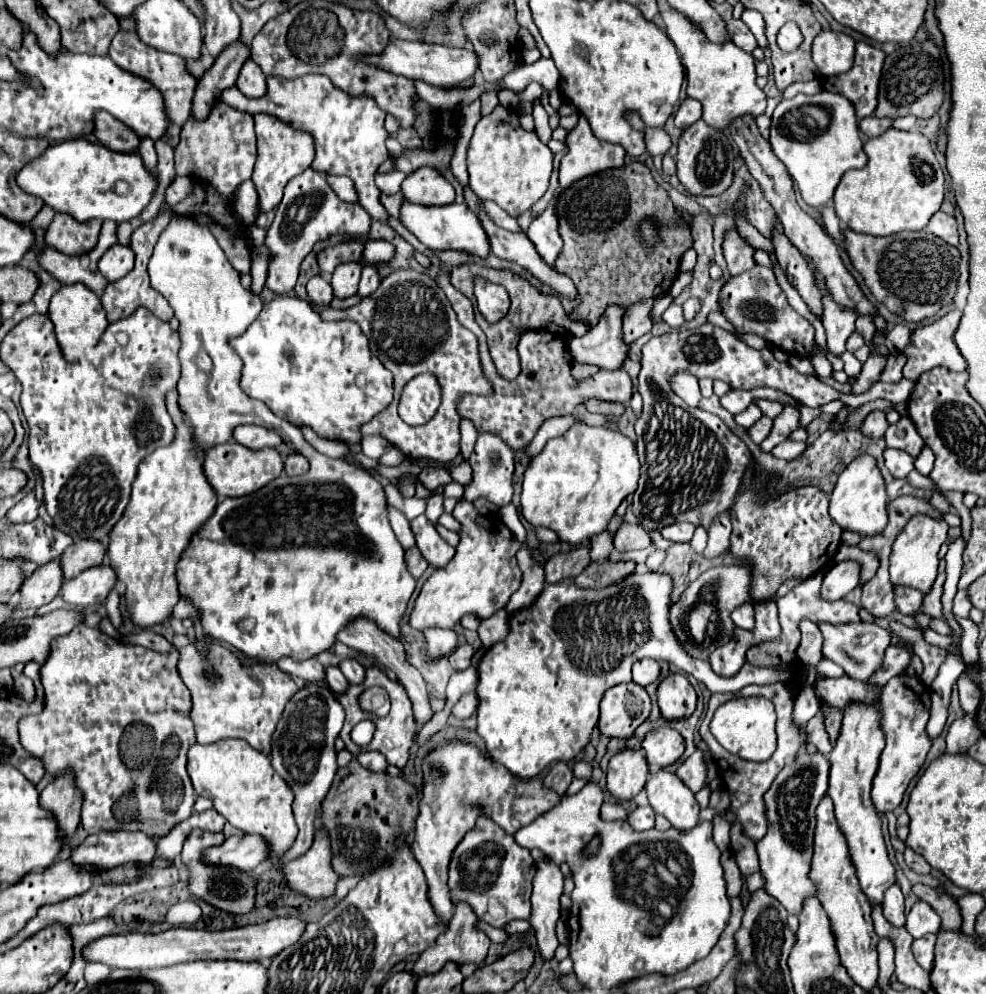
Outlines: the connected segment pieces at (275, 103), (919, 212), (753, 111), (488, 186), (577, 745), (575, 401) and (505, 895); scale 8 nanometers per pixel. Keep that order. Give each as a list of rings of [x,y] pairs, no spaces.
[[[302,75],[296,79],[268,77],[268,93],[262,99],[244,97],[236,87],[232,87],[220,95],[220,101],[248,113],[274,115],[284,123],[310,133],[316,149],[316,157],[310,167],[326,175],[350,177],[358,191],[358,203],[372,219],[386,221],[388,213],[380,203],[380,189],[374,183],[374,173],[388,159],[386,139],[390,135],[384,129],[386,113],[382,113],[370,95],[352,97],[350,93],[340,91],[326,75]]]
[[[890,129],[878,139],[864,143],[868,163],[860,171],[842,175],[836,193],[836,213],[848,229],[868,235],[892,235],[898,231],[918,231],[944,201],[944,171],[932,151],[932,141],[916,129]]]
[[[670,9],[662,13],[662,19],[666,23],[666,33],[674,41],[676,49],[682,53],[682,63],[686,67],[688,77],[688,97],[698,99],[704,107],[702,119],[720,129],[726,131],[728,123],[740,115],[750,113],[752,117],[758,117],[766,109],[766,97],[764,91],[756,85],[756,71],[754,71],[754,57],[742,49],[738,49],[732,43],[716,45],[706,39],[684,15]]]
[[[496,107],[490,115],[478,121],[468,149],[468,183],[480,199],[494,201],[506,213],[518,217],[544,195],[550,173],[552,151],[538,139],[534,131],[524,131],[520,127],[516,109]]]
[[[634,573],[630,575],[630,579],[622,581],[622,583],[616,583],[616,585],[610,585],[610,587],[604,587],[604,589],[580,589],[576,587],[570,579],[564,579],[556,585],[544,585],[544,591],[540,593],[540,597],[526,609],[520,609],[516,613],[510,615],[510,633],[508,637],[502,641],[502,643],[496,643],[494,647],[486,649],[486,653],[482,655],[480,663],[478,663],[478,687],[476,687],[476,693],[478,693],[478,725],[476,725],[476,731],[478,735],[482,737],[484,745],[486,745],[486,751],[488,755],[492,757],[492,761],[504,765],[512,775],[516,775],[518,779],[534,779],[538,777],[552,761],[572,761],[588,743],[590,743],[590,737],[592,737],[592,731],[594,727],[598,725],[598,703],[604,695],[606,689],[618,685],[618,683],[626,683],[630,681],[630,667],[634,661],[638,659],[644,659],[644,657],[650,657],[650,659],[656,659],[656,661],[668,661],[668,663],[674,663],[676,667],[680,667],[682,671],[694,675],[700,683],[704,683],[708,687],[710,693],[736,693],[740,691],[744,685],[750,685],[750,683],[756,683],[756,685],[766,685],[766,683],[772,683],[772,681],[784,681],[784,679],[790,679],[790,675],[786,671],[772,671],[772,669],[760,669],[760,667],[754,667],[750,663],[744,663],[742,669],[734,675],[734,677],[720,677],[712,671],[710,663],[708,661],[698,661],[690,655],[686,655],[686,651],[682,649],[682,645],[678,643],[674,631],[670,629],[670,621],[668,621],[668,609],[670,609],[670,593],[672,593],[672,579],[668,575],[662,575],[662,573]]]
[[[440,271],[436,275],[436,281],[438,281],[438,285],[442,285],[442,291],[450,299],[452,309],[458,315],[458,321],[478,337],[482,367],[494,385],[494,395],[488,395],[488,397],[464,395],[458,401],[458,415],[462,419],[472,421],[478,433],[498,435],[498,437],[502,437],[504,443],[508,443],[508,447],[512,451],[516,451],[516,449],[520,449],[532,441],[532,437],[536,435],[536,431],[540,429],[540,425],[546,419],[560,417],[560,415],[572,415],[572,413],[576,413],[576,409],[580,405],[584,405],[590,399],[616,401],[616,403],[624,403],[624,405],[630,403],[632,381],[624,369],[616,369],[616,371],[600,369],[596,375],[582,379],[582,381],[576,381],[571,373],[572,366],[564,358],[567,344],[562,343],[562,335],[544,329],[528,330],[522,335],[520,345],[518,345],[522,373],[514,381],[502,379],[494,367],[494,361],[490,359],[486,335],[474,319],[474,309],[472,309],[470,299],[466,295],[462,295],[458,289],[454,289],[446,271]]]
[[[478,817],[478,823],[464,835],[452,853],[448,885],[454,903],[466,901],[482,921],[492,927],[504,927],[512,919],[530,919],[534,873],[536,865],[530,851],[520,847],[514,837],[502,831],[490,817]]]

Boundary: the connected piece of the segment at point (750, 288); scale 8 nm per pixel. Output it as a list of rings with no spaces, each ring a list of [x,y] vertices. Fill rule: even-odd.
[[[756,265],[750,271],[732,277],[720,291],[720,307],[722,313],[734,323],[734,327],[742,333],[756,333],[774,347],[784,349],[790,355],[810,355],[814,345],[814,327],[800,317],[792,305],[788,305],[788,299],[784,291],[780,289],[772,269]],[[790,337],[790,347],[788,347]]]

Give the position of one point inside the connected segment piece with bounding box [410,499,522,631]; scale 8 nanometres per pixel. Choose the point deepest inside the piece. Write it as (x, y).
(483, 574)

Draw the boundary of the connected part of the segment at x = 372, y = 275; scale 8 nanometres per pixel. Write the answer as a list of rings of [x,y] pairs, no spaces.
[[[364,267],[362,269],[362,279],[360,279],[360,289],[358,297],[368,297],[378,289],[378,271],[374,267]]]

